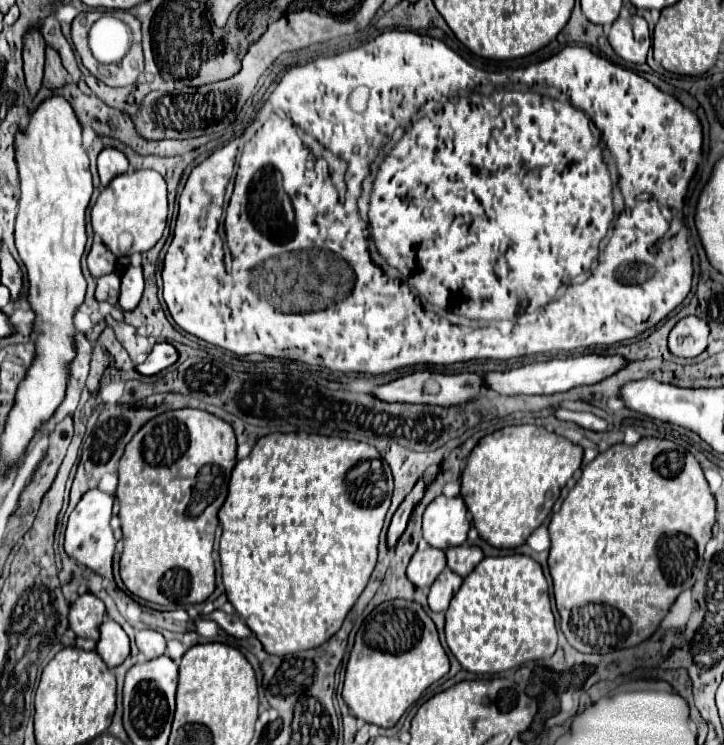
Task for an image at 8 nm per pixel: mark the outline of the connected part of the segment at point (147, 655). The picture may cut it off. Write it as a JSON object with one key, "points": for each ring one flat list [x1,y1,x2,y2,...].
{"points":[[152,629,136,631,136,645,144,655,144,659,154,659,166,653,166,639,162,637,162,633]]}

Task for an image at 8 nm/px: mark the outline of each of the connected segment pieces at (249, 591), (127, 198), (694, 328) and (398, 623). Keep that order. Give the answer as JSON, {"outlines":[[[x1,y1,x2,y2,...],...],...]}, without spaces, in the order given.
{"outlines":[[[296,431,291,433,272,433,254,445,252,453,238,461,230,487,228,487,228,497,226,503,222,505,218,517,222,525,222,539,220,539,220,561,222,561,222,581,226,587,228,601,234,605,236,613,244,619,244,623,256,633,260,643,264,645,266,653,270,655,288,655,304,649,314,649,322,643,326,643,340,627,348,611,352,609,354,601,362,595,370,573,376,567,378,559,378,541,380,541,380,531,384,525,386,511,390,507,390,497,392,497,392,473,388,463,380,457,380,453,372,445,364,445,360,441,348,441,342,437,322,437,316,433]],[[134,171,118,175,116,179,112,179,108,189,100,193,96,205,90,211,94,233,118,259,150,251,160,241,166,229,166,217,166,183,156,171]],[[698,317,680,319,670,331,668,347,674,355,694,359,708,347,708,323]],[[394,599,378,605,362,623,356,633,356,641,346,665,346,679,342,689,342,699,350,707,350,711,364,719,366,723,374,723,378,727,394,727,404,711,420,699,420,695,440,677,450,671,450,661,446,651,440,645,438,631,428,613,414,601]]]}

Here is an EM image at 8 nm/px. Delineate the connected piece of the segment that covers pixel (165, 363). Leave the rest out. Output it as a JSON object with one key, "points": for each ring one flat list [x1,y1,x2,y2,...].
{"points":[[156,343,154,349,152,349,152,353,146,357,146,361,140,363,140,365,136,365,136,371,140,375,156,375,162,369,174,365,176,359,178,359,178,351,172,345,168,345,168,343]]}

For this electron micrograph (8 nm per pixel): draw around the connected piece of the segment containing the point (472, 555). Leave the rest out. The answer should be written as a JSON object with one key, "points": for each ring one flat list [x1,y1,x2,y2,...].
{"points":[[458,545,458,547,446,549,446,559,448,559,448,567,454,573,458,573,460,577,466,577,484,559,484,553,476,545]]}

